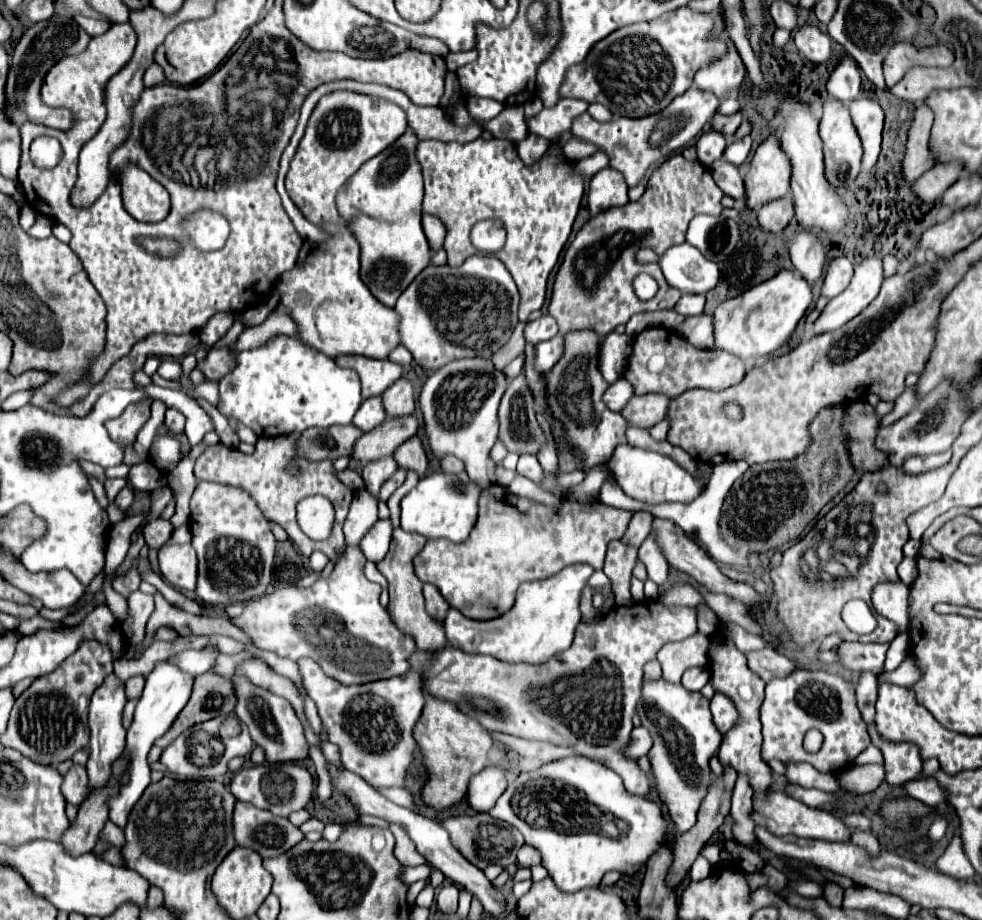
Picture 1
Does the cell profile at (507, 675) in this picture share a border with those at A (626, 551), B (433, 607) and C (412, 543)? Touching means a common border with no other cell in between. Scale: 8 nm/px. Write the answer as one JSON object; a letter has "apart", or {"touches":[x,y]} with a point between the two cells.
{"A":{"touches":[624,605]},"B":"apart","C":{"touches":[431,653]}}

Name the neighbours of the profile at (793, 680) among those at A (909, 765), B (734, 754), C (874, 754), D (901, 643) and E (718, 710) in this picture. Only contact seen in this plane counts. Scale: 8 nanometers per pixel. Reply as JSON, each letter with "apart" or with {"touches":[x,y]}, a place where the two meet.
{"A":{"touches":[868,733]},"B":{"touches":[762,724]},"C":{"touches":[862,751]},"D":"apart","E":"apart"}

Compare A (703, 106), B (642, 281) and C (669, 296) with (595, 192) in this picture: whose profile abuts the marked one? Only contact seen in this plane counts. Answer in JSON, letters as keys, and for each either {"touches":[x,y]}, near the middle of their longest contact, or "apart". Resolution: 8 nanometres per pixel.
{"A":{"touches":[620,173]},"B":"apart","C":{"touches":[609,208]}}

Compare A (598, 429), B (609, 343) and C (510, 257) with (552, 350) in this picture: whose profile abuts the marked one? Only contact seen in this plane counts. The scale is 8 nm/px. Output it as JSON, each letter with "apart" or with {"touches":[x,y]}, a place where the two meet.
{"A":{"touches":[560,355]},"B":"apart","C":"apart"}

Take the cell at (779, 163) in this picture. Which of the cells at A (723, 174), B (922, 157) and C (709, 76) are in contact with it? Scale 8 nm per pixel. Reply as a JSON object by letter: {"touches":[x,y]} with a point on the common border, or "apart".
{"A":{"touches":[744,188]},"B":"apart","C":"apart"}

